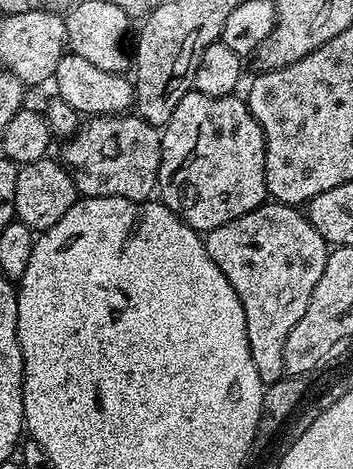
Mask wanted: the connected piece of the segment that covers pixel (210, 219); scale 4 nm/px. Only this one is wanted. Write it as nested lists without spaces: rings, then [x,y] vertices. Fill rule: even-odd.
[[[194,91],[186,93],[173,107],[169,123],[162,126],[161,163],[157,193],[161,204],[169,207],[187,226],[200,235],[229,223],[268,200],[265,183],[265,145],[261,127],[242,96],[214,97]]]

